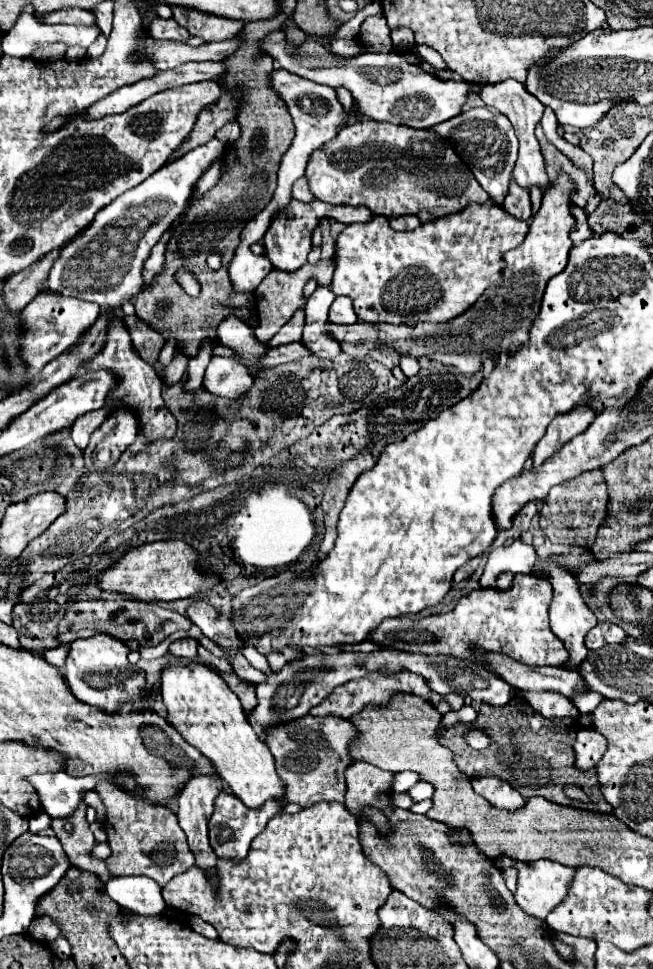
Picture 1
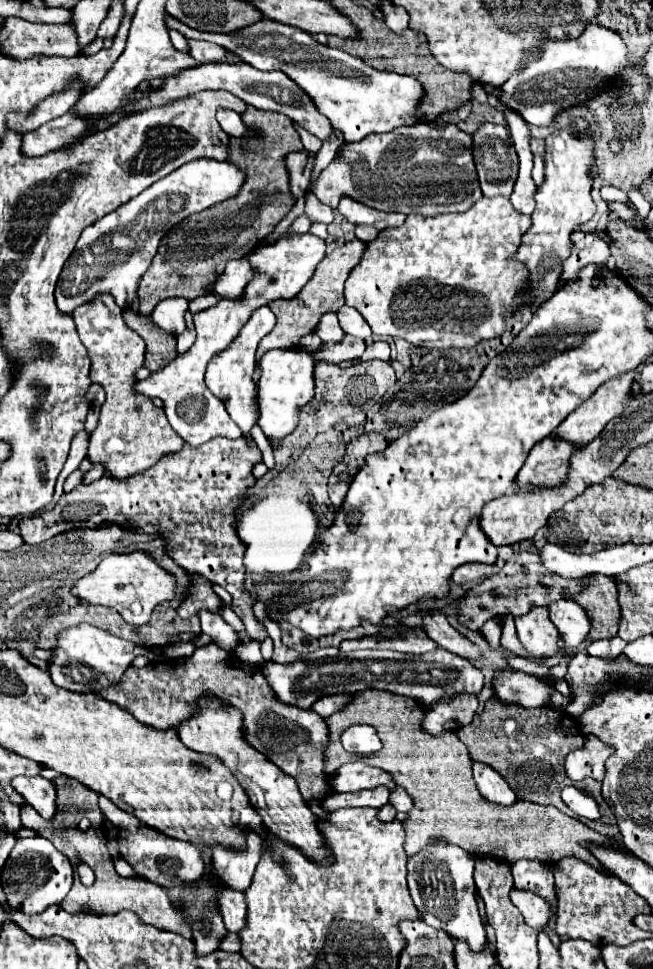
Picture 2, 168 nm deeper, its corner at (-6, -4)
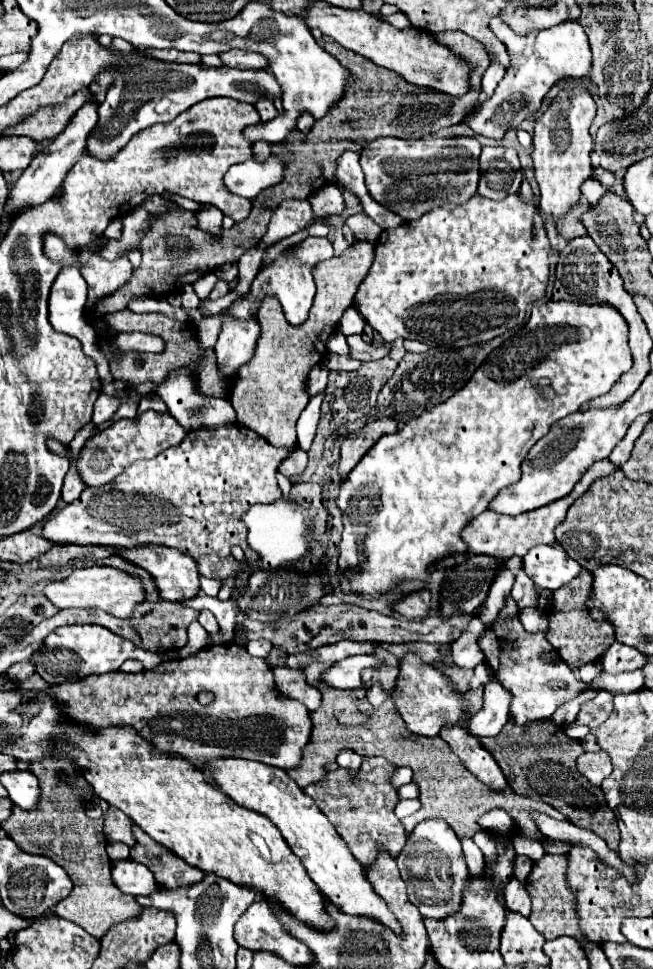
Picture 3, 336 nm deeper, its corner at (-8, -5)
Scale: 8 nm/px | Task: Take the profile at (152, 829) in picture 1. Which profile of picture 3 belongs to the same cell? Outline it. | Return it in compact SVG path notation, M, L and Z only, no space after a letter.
M134 826L132 830L134 830L136 844L130 848L130 858L134 862L148 866L158 886L178 888L178 886L200 882L204 878L202 870L194 870L192 866L188 866L188 862L184 862L182 858L176 858L172 850L152 840L144 830L140 830L140 826Z

